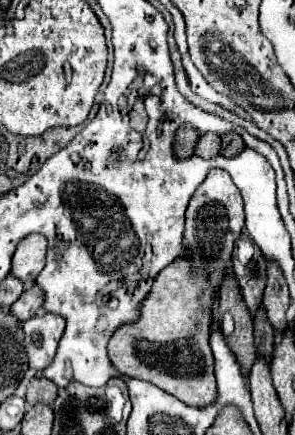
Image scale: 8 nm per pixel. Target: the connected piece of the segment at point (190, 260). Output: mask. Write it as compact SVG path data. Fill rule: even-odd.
M211 170L207 180L195 190L185 214L185 232L183 232L185 254L175 258L175 262L171 262L155 276L151 290L139 304L139 318L135 322L121 324L109 338L107 344L109 360L123 376L147 380L159 386L161 390L173 394L187 406L211 406L215 402L217 398L217 382L213 374L215 358L209 346L211 320L219 288L225 280L225 270L227 266L231 266L233 248L241 238L243 226L245 226L243 200L237 186L233 184L227 172Z

